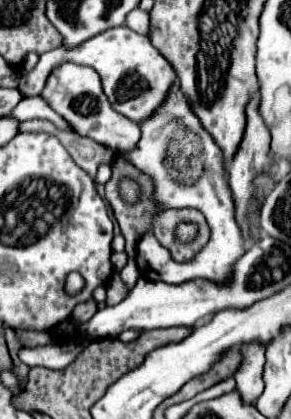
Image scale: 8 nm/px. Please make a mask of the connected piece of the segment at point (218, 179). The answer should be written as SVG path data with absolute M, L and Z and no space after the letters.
M178 83L170 87L164 103L148 119L142 121L140 129L142 137L138 145L122 153L122 157L152 179L156 209L162 211L194 207L204 213L210 211L210 219L206 219L210 227L210 239L200 249L200 253L186 263L176 263L172 257L168 257L166 251L158 251L158 239L152 233L144 233L138 241L136 253L140 275L150 281L164 281L170 285L194 279L206 279L218 285L228 283L232 277L230 273L234 271L234 263L244 255L244 237L234 217L234 199L226 179L226 167L220 147L202 127Z

